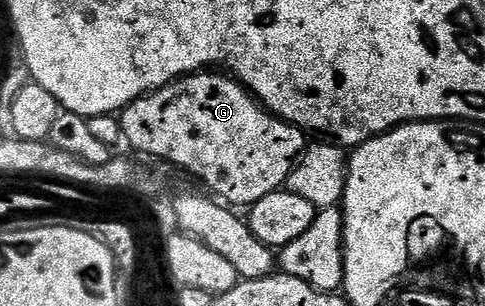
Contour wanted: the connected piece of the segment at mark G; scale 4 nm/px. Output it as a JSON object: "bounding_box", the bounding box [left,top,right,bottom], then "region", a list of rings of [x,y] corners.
{"bounding_box":[120,72,306,208],"region":[[[198,72],[154,90],[120,111],[121,133],[141,154],[162,158],[181,170],[201,178],[210,195],[233,208],[254,206],[263,196],[282,189],[293,165],[305,152],[306,131],[270,114],[236,78],[225,72]]]}

